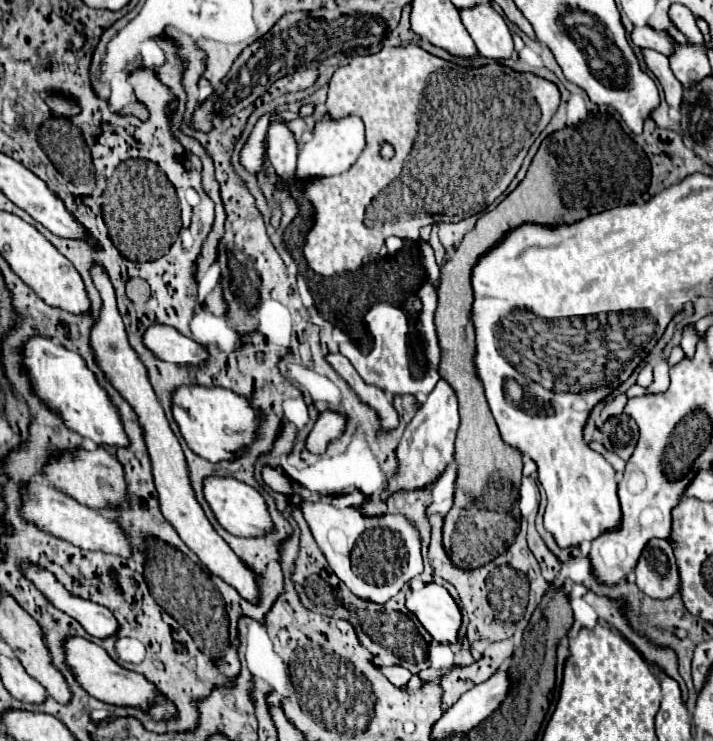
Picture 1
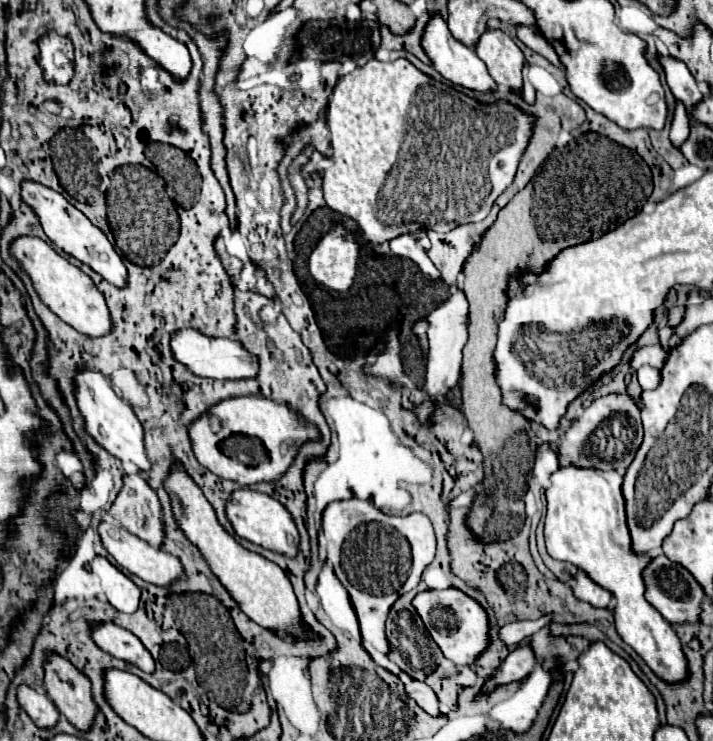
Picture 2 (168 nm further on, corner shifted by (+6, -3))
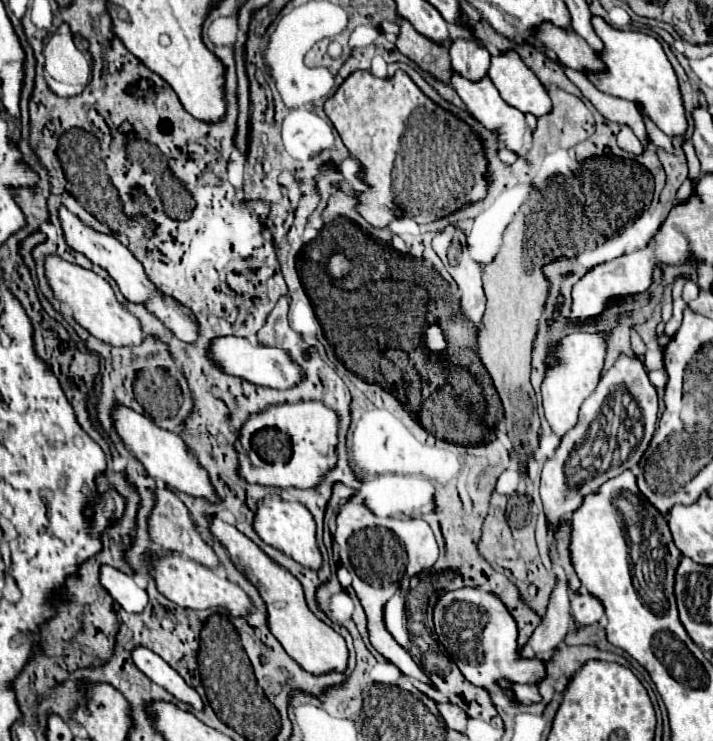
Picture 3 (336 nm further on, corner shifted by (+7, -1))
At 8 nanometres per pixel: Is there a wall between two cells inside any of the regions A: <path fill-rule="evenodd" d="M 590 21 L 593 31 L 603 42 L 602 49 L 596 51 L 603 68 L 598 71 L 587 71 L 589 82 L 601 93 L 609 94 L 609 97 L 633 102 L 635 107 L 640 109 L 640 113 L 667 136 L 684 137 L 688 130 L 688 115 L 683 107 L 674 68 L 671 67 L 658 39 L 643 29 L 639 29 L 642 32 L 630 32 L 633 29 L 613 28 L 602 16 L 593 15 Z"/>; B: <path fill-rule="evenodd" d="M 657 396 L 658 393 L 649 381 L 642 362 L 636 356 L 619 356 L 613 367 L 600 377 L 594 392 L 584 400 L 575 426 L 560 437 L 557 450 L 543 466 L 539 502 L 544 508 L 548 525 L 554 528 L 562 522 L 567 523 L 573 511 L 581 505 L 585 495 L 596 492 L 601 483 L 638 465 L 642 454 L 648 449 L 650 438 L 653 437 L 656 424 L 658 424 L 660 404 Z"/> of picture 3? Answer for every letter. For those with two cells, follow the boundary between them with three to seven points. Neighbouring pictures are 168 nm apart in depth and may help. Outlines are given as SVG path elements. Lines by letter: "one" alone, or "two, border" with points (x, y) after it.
A: one
B: one

